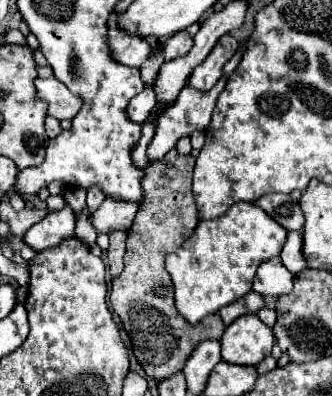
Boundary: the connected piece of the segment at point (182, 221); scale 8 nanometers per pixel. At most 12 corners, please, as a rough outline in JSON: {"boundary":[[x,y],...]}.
{"boundary":[[196,158],[144,168],[110,302],[144,372],[166,380],[226,326],[192,328],[164,260],[198,226]]}

